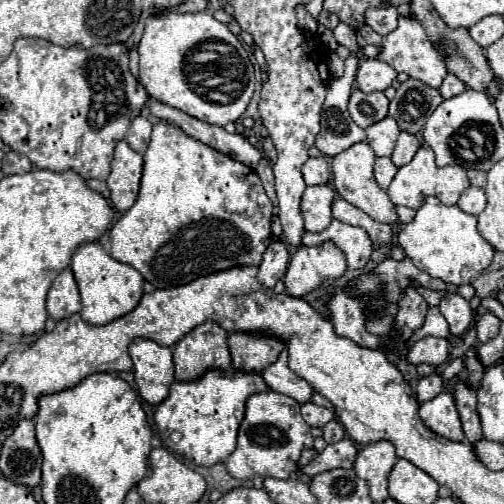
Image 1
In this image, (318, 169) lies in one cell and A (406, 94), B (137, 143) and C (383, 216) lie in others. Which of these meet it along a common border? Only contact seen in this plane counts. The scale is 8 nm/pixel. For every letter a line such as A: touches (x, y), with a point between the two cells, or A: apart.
A: apart
B: apart
C: touches (330, 170)

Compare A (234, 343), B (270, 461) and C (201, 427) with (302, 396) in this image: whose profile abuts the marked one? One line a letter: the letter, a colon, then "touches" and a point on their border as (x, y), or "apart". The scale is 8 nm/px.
A: touches (273, 362)
B: touches (286, 395)
C: touches (263, 381)

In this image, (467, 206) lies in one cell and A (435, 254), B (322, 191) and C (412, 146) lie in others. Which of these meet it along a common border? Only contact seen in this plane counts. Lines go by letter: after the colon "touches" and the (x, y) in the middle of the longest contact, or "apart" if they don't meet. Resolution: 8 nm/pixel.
A: touches (465, 212)
B: apart
C: apart

